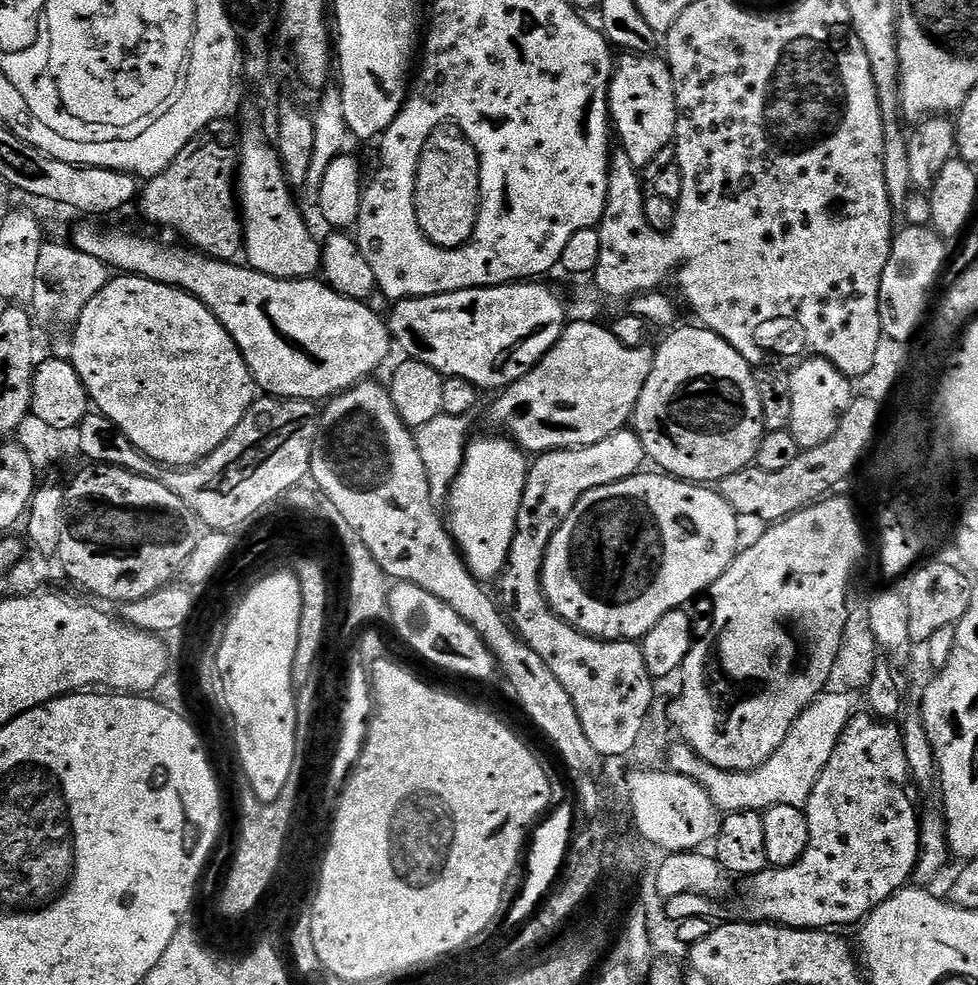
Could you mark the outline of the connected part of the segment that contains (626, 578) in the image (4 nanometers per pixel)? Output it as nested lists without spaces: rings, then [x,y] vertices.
[[[641,471],[639,476],[631,476],[622,482],[614,482],[610,486],[598,486],[598,490],[590,490],[590,494],[582,494],[570,510],[570,518],[562,522],[562,526],[554,534],[550,546],[546,550],[544,568],[540,571],[540,581],[544,587],[544,596],[549,606],[570,626],[588,636],[597,636],[600,640],[635,640],[643,641],[644,636],[662,618],[662,614],[670,614],[675,608],[684,608],[699,592],[707,593],[713,582],[722,578],[722,574],[732,565],[737,552],[741,551],[738,538],[738,516],[736,511],[722,498],[715,487],[703,484],[689,484],[687,480],[677,480],[674,476],[661,474],[659,471]]]

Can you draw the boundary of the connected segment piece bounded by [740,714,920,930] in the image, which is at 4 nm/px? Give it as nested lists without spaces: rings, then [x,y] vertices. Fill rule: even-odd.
[[[871,714],[860,715],[853,715],[851,722],[846,726],[846,730],[838,742],[838,746],[834,746],[834,754],[830,754],[830,762],[826,762],[826,770],[822,770],[818,782],[814,782],[814,790],[810,794],[806,805],[808,845],[802,854],[802,858],[798,858],[798,862],[794,862],[785,868],[769,866],[763,872],[759,872],[757,876],[747,877],[748,889],[740,896],[740,908],[748,915],[745,917],[749,921],[782,924],[785,928],[815,928],[817,930],[840,930],[843,924],[856,926],[882,902],[892,900],[901,891],[899,888],[908,879],[910,881],[913,879],[916,871],[916,860],[920,856],[920,820],[918,819],[918,812],[916,816],[916,808],[912,805],[907,790],[904,789],[907,784],[910,784],[908,759],[904,749],[904,734],[895,723],[881,720],[880,717]]]

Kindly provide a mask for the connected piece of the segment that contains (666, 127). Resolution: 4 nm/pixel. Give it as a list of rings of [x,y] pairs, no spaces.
[[[624,54],[615,61],[612,74],[612,85],[608,91],[608,111],[610,124],[614,129],[615,139],[620,139],[622,155],[629,165],[636,170],[642,170],[668,145],[676,139],[676,95],[674,94],[674,82],[663,59],[656,60],[655,55],[633,56]]]

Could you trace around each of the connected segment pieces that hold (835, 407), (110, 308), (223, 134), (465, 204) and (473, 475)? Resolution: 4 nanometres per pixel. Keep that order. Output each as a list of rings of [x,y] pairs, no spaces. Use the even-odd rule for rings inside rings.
[[[804,358],[796,366],[792,376],[787,377],[790,386],[790,406],[792,407],[790,431],[800,449],[803,450],[826,442],[838,429],[839,420],[854,399],[854,384],[828,360]]]
[[[120,274],[115,278],[117,280],[112,280],[109,284],[101,283],[93,291],[85,309],[74,323],[76,333],[71,333],[70,336],[73,346],[72,365],[74,370],[78,370],[78,378],[82,378],[82,386],[86,386],[88,399],[94,405],[95,411],[110,418],[110,422],[114,422],[114,426],[118,426],[118,430],[122,430],[122,434],[130,438],[130,442],[142,455],[149,456],[169,468],[188,468],[202,458],[206,458],[214,450],[218,450],[218,446],[222,446],[222,442],[230,438],[234,426],[242,422],[246,410],[250,410],[253,400],[257,399],[258,389],[234,338],[230,338],[222,322],[218,322],[218,318],[214,318],[212,311],[198,298],[194,298],[180,288],[171,288],[141,276]]]
[[[221,118],[210,122],[190,142],[181,147],[181,153],[162,174],[151,177],[143,185],[138,197],[140,212],[152,224],[160,228],[169,228],[181,236],[181,241],[187,242],[195,251],[213,259],[235,261],[241,255],[244,247],[244,229],[241,217],[238,215],[238,201],[234,191],[234,181],[238,171],[238,136],[227,124],[227,119]]]
[[[451,122],[439,124],[427,139],[426,146],[419,158],[415,184],[415,216],[421,235],[439,248],[460,248],[467,244],[476,228],[477,214],[480,204],[480,156],[476,147],[458,125]]]
[[[503,434],[491,435],[469,443],[446,501],[450,535],[468,571],[481,582],[495,581],[508,563],[530,467],[529,457],[515,440]]]

